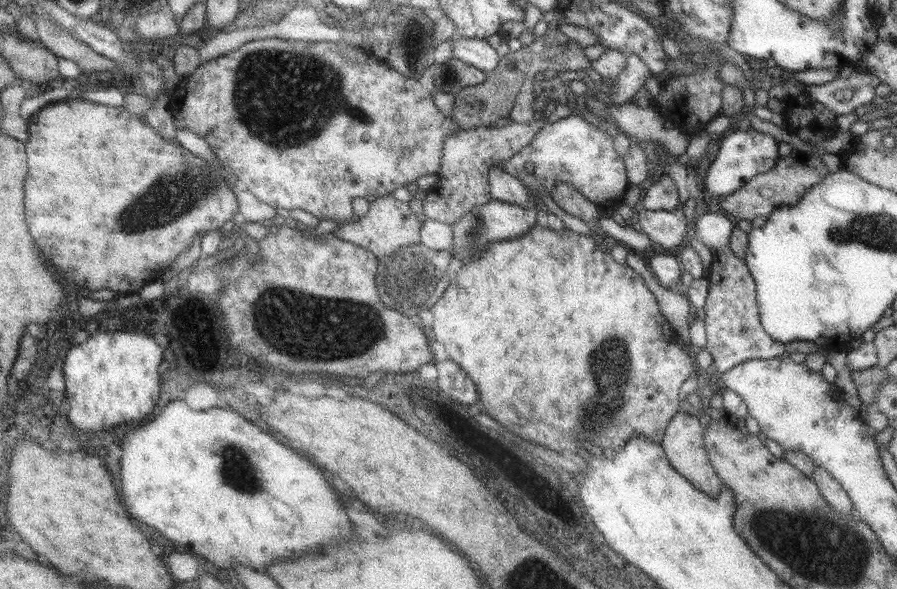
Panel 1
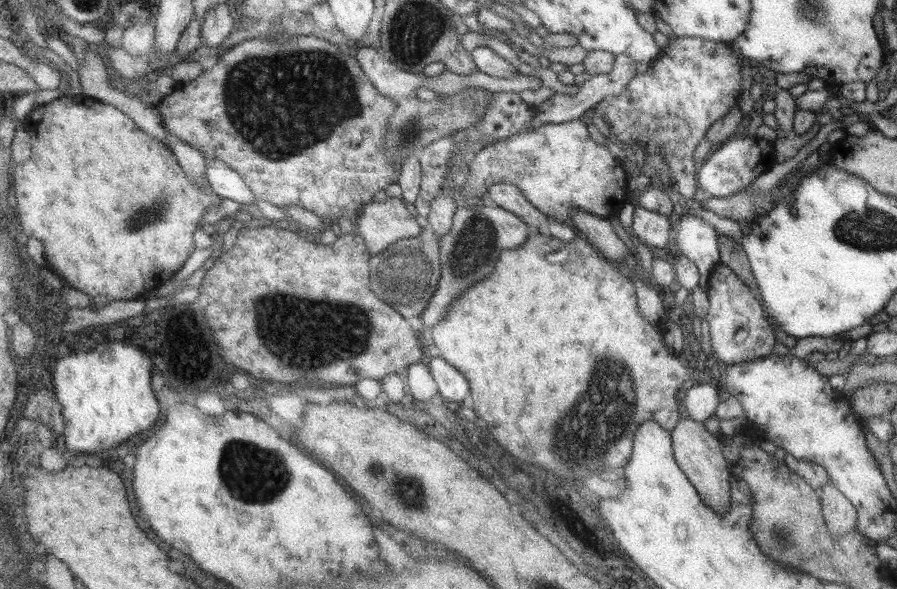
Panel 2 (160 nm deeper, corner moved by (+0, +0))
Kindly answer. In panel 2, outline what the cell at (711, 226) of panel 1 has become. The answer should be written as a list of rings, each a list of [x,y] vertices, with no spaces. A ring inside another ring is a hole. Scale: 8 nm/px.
[[[685,210],[675,230],[675,246],[680,256],[686,256],[695,263],[700,279],[698,287],[708,288],[708,278],[714,265],[720,262],[717,250],[717,233],[707,222],[695,217],[691,210]]]

